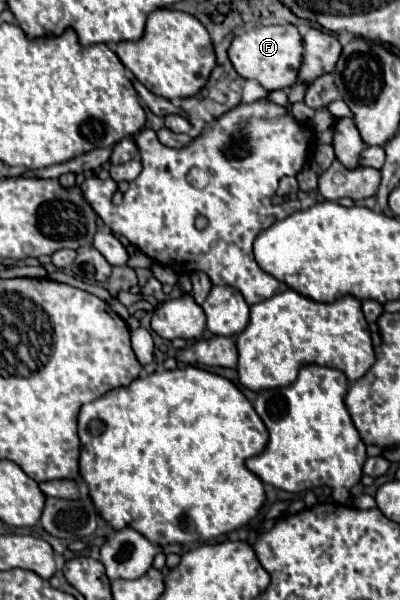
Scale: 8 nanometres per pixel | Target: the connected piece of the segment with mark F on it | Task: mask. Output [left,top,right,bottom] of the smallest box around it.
[228,24,304,90]

